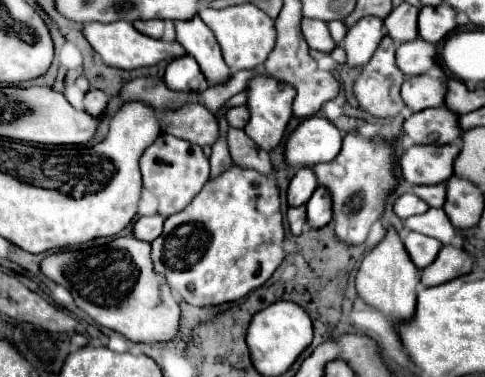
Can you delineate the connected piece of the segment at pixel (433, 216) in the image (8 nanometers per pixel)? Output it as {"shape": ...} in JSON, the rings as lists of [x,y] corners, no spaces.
{"shape":[[[428,209],[422,215],[412,215],[412,217],[406,219],[406,225],[408,225],[410,231],[434,237],[444,245],[450,243],[456,237],[452,223],[448,221],[448,217],[442,209]]]}

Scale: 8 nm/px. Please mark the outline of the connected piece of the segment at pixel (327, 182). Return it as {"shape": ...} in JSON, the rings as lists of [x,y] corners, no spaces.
{"shape":[[[348,133],[344,137],[340,153],[324,165],[316,165],[314,175],[318,179],[318,185],[328,189],[332,197],[332,227],[336,239],[346,245],[362,245],[368,237],[370,227],[384,211],[386,193],[390,193],[396,185],[396,179],[392,175],[392,145],[376,143],[356,133]]]}

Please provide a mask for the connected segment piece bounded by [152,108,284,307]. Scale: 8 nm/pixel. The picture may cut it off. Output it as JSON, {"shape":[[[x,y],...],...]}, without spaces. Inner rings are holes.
{"shape":[[[220,110],[220,136],[210,151],[214,179],[206,181],[188,209],[166,217],[164,233],[152,241],[154,269],[166,277],[178,299],[186,299],[198,307],[246,297],[252,289],[264,285],[284,259],[284,227],[278,187],[256,169],[232,165],[226,140],[227,110]]]}

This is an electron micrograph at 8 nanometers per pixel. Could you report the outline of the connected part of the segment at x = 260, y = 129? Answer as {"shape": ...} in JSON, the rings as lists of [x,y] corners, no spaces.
{"shape":[[[260,69],[258,75],[250,79],[246,95],[248,95],[250,121],[244,131],[258,147],[262,147],[264,151],[272,151],[282,141],[286,125],[292,117],[292,101],[296,97],[296,89],[292,85],[286,85],[284,81],[278,81],[276,77],[270,77],[266,71]]]}

